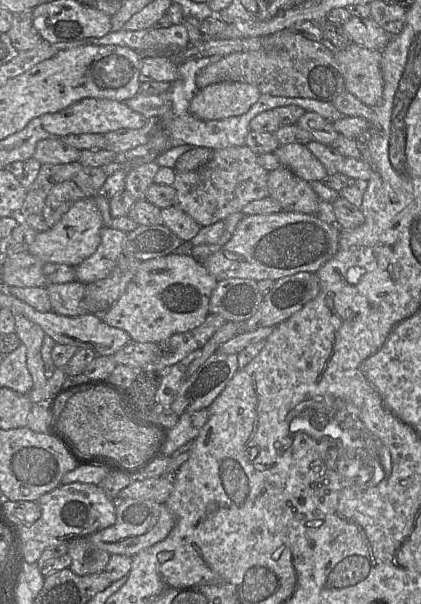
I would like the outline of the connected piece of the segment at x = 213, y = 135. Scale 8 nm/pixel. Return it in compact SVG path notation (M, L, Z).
M214 55L182 63L178 65L178 78L171 83L167 91L158 95L137 93L132 98L124 101L129 108L142 114L146 119L153 116L160 117L161 119L161 131L154 135L150 141L118 155L118 162L120 162L124 168L126 162L131 162L135 158L140 158L147 154L155 154L155 161L160 167L170 167L174 169L177 159L193 147L207 147L217 150L234 146L244 146L245 139L250 131L251 120L264 111L278 107L296 105L305 109L306 112L315 112L321 115L331 123L344 117L343 114L335 108L332 102L322 102L309 98L287 98L261 94L258 101L243 115L209 121L198 119L190 113L190 103L200 91L196 85L196 76L202 69L220 61L222 57L221 55Z

